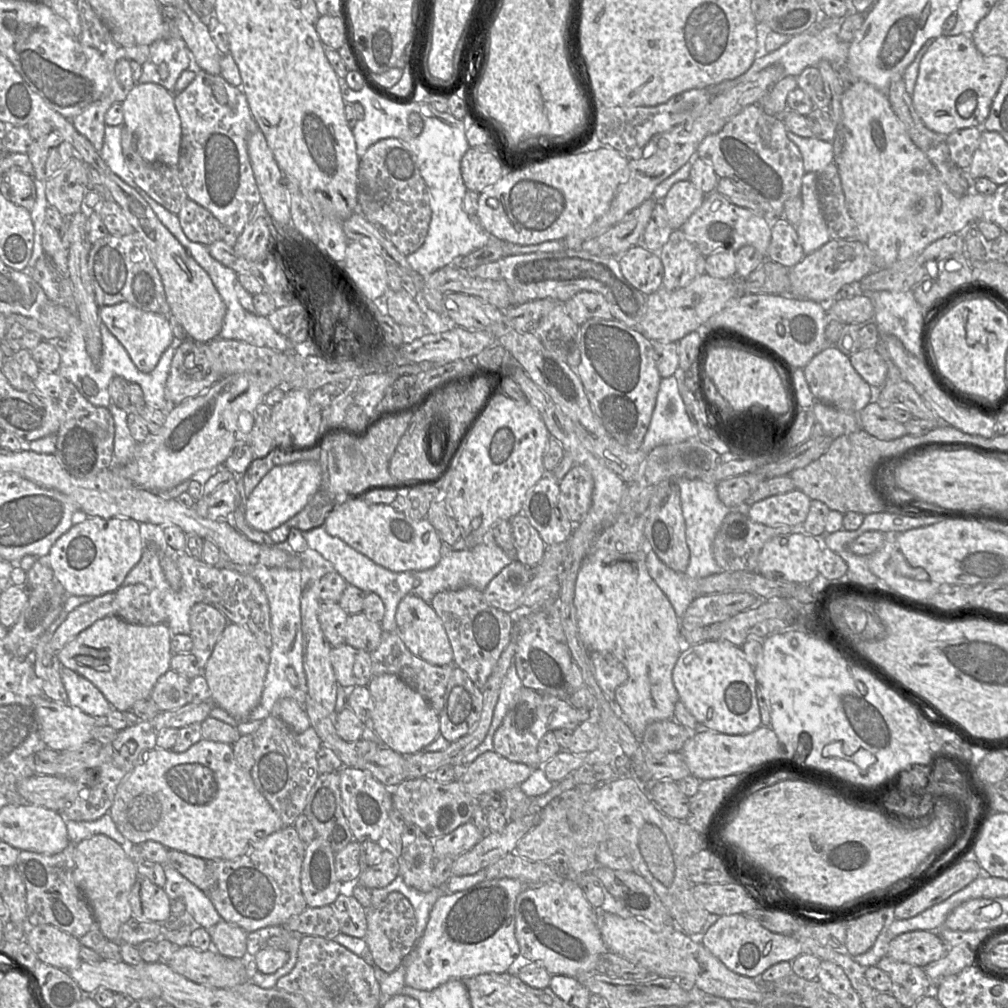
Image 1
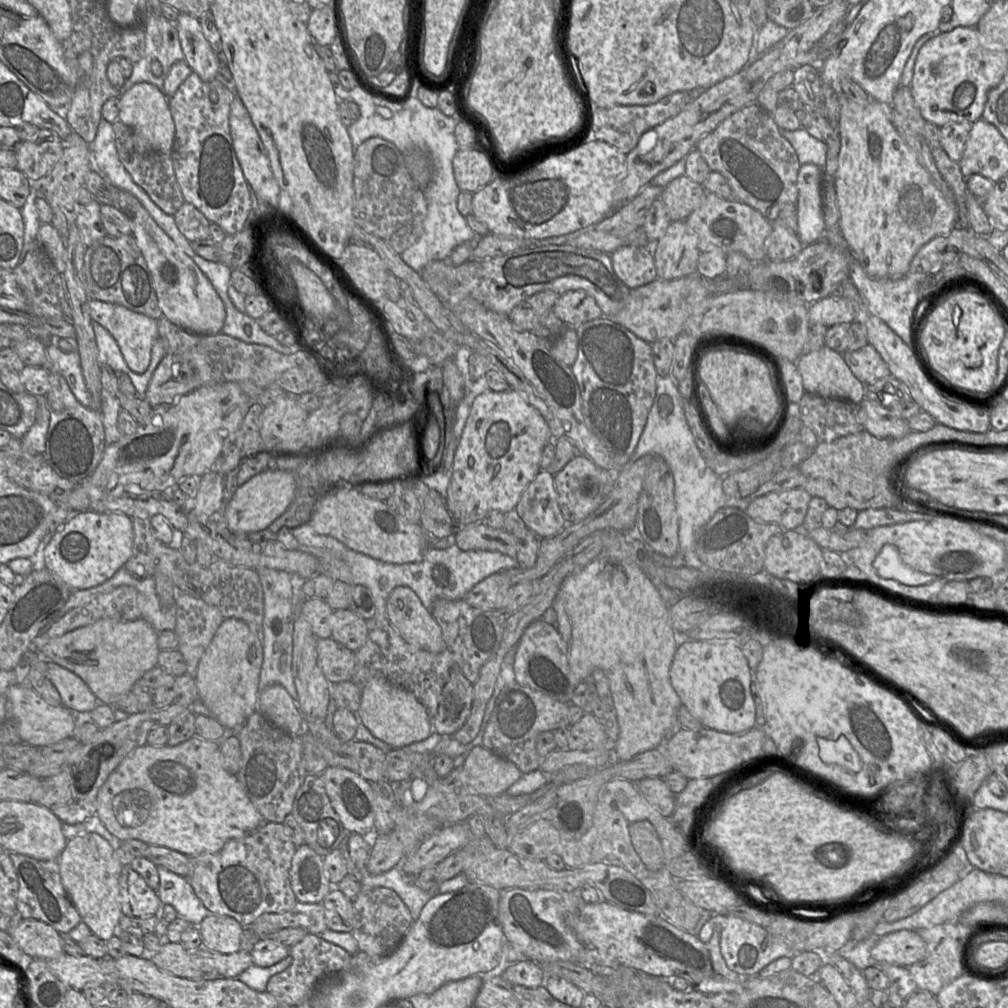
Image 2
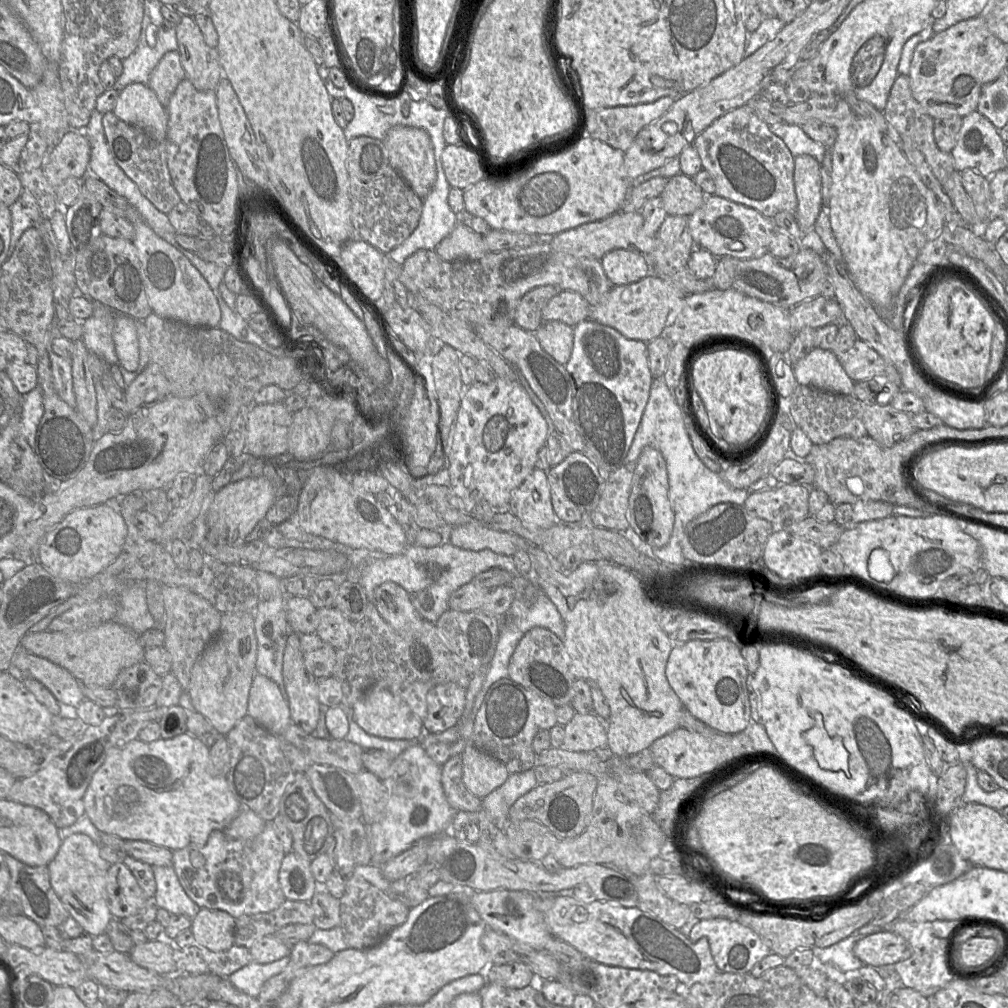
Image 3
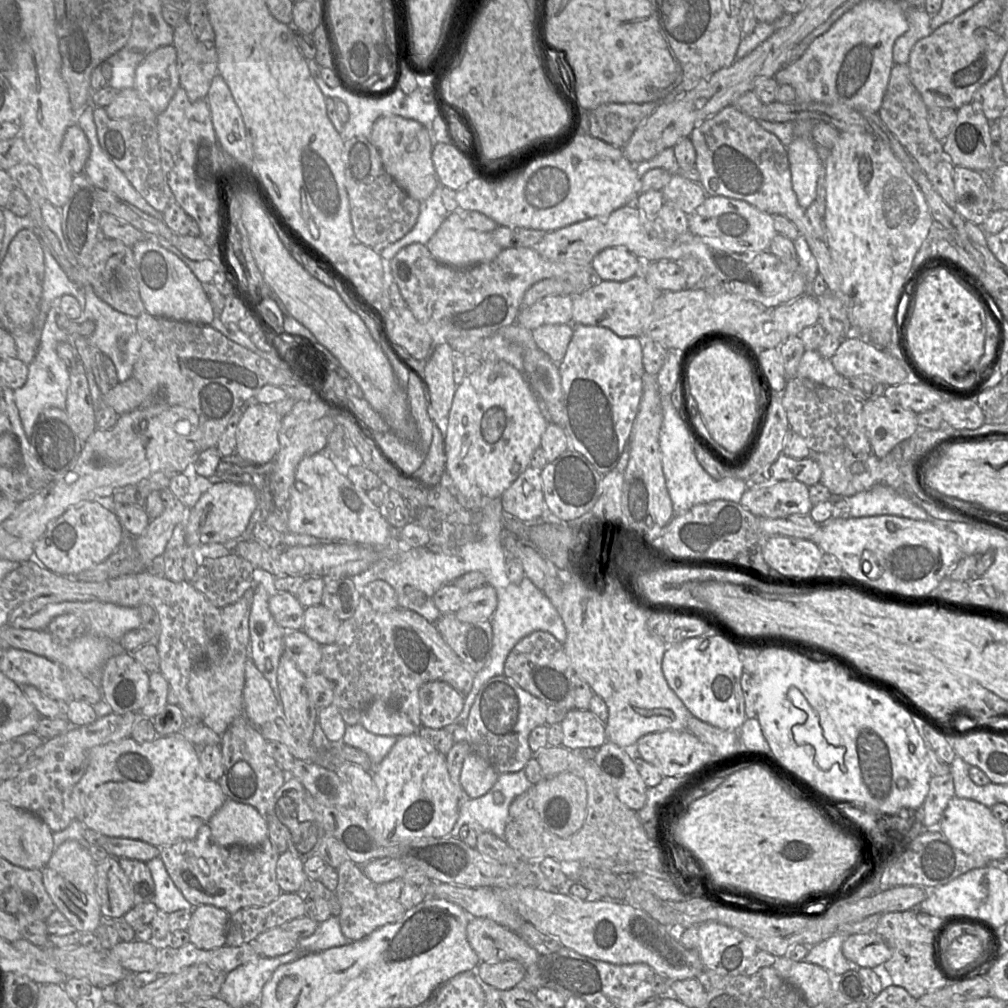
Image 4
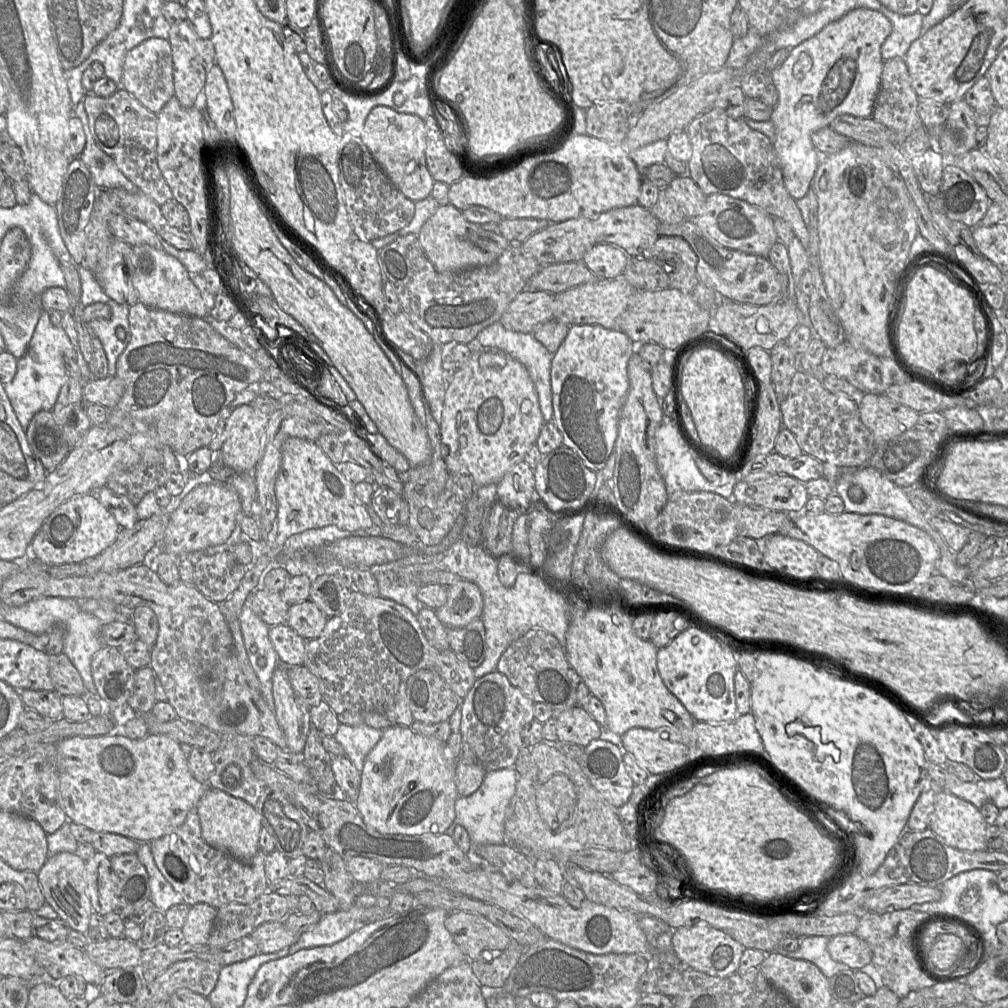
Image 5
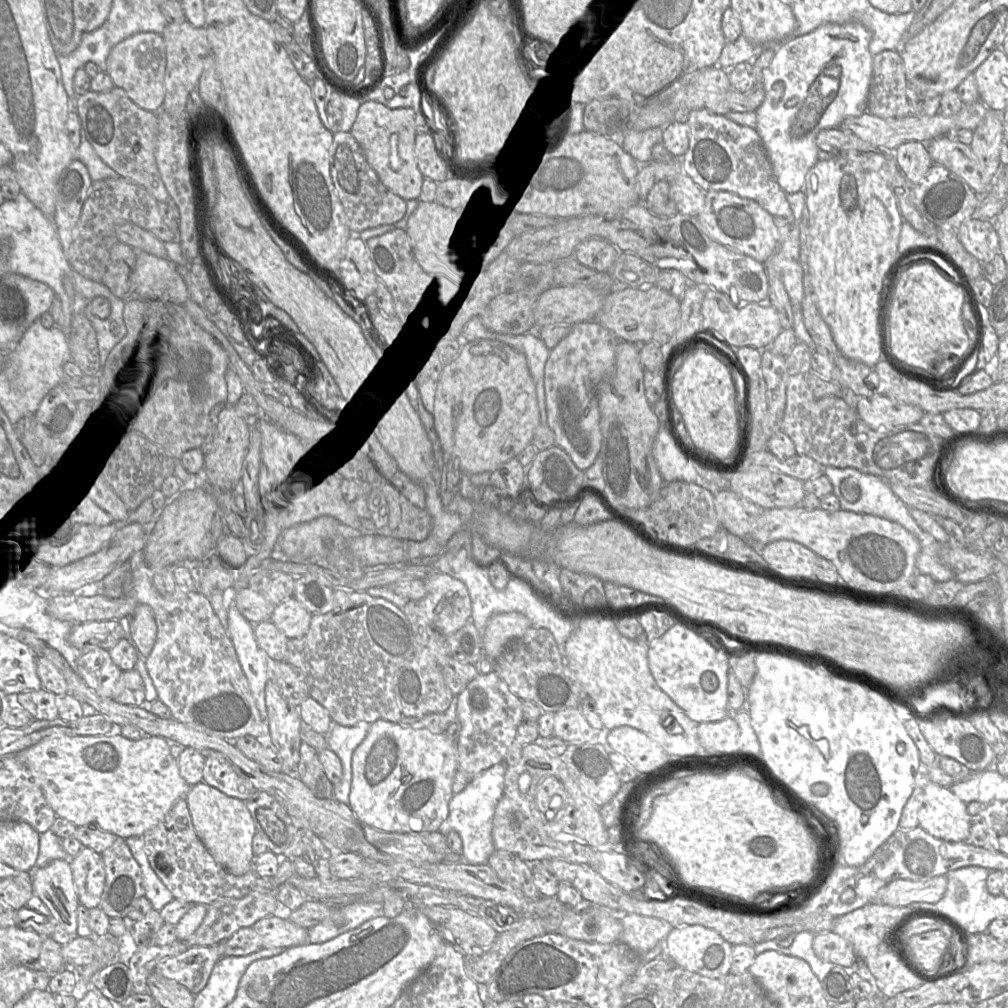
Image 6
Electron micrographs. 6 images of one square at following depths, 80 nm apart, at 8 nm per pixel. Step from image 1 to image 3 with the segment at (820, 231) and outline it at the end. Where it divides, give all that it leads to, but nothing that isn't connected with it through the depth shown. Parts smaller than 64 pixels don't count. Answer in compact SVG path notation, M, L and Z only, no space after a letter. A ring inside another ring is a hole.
M811 155L794 159L794 185L798 200L795 218L802 234L814 230L822 207L820 163Z

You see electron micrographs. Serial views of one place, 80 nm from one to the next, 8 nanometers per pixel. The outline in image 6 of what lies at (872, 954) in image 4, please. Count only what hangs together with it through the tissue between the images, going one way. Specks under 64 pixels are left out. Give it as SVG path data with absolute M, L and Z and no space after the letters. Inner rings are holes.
M832 931L815 934L812 947L821 960L840 965L848 970L854 969L860 962L852 944Z

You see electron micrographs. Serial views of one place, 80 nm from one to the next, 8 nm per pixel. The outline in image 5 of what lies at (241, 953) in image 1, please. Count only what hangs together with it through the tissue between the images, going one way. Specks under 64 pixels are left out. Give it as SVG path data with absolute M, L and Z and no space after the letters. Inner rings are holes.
M206 903L190 907L185 924L181 928L184 941L191 945L206 945L211 935L217 909Z

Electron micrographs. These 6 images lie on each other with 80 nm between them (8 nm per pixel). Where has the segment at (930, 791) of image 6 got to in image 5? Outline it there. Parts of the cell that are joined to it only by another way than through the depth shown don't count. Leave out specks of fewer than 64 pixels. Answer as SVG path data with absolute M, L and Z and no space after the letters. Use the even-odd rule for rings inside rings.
M947 791L936 796L928 828L958 850L987 850L988 824L979 808Z

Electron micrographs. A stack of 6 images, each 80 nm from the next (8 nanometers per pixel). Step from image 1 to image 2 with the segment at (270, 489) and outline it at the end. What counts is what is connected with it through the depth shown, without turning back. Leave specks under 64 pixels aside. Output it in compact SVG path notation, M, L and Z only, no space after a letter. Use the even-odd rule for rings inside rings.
M265 470L240 485L224 504L222 514L230 530L248 534L268 528L289 507L296 493L296 479L290 472Z

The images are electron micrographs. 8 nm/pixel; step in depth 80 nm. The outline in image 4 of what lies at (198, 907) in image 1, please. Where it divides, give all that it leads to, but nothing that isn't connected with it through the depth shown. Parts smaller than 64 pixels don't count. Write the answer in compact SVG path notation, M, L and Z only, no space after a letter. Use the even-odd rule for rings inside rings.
M159 857L149 860L146 865L155 884L153 903L158 910L170 914L177 910L192 911L194 909L175 885Z

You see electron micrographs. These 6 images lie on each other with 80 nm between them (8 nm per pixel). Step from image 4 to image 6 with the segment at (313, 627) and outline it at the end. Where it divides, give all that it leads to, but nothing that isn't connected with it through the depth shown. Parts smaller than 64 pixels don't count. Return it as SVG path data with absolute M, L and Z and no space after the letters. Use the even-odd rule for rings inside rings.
M294 598L276 605L270 621L288 638L304 636L310 627L312 614Z

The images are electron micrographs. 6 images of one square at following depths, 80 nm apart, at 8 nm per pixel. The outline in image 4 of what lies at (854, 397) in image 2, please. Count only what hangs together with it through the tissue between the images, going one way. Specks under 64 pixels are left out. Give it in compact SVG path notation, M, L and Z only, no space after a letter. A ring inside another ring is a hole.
M817 350L806 351L804 353L796 376L809 379L816 384L831 389L837 389L843 378L843 376L835 370L830 359L823 358Z

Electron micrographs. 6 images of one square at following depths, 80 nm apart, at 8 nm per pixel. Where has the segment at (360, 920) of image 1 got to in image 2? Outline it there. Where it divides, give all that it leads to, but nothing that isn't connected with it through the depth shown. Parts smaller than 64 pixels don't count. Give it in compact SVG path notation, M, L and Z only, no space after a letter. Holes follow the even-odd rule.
M333 888L321 904L329 930L348 933L353 931L357 920L353 901L338 888Z

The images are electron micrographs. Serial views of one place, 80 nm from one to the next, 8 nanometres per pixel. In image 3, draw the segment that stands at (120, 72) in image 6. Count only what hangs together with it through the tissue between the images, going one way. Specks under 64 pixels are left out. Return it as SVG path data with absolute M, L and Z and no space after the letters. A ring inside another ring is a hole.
M178 51L164 54L152 71L147 85L155 92L160 103L167 107L178 84L185 78Z

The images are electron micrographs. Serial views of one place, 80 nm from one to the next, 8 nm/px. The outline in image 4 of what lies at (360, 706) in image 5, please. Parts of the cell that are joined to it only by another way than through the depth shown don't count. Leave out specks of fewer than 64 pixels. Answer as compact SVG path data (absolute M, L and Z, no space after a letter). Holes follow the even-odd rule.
M363 595L360 597L355 614L351 618L341 622L335 641L331 644L322 645L322 658L319 665L319 673L335 684L332 705L338 709L347 725L359 724L363 711L374 701L379 700L388 703L392 708L406 715L415 726L424 726L432 729L446 728L458 719L464 707L465 697L472 689L474 678L474 673L463 664L460 658L446 644L434 623L430 623L416 612L400 606L389 612L376 611Z

